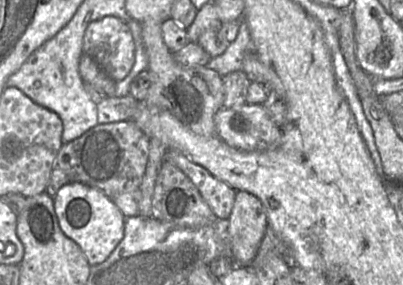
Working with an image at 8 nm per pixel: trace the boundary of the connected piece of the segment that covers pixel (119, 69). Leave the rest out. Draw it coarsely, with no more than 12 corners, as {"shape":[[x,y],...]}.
{"shape":[[115,16],[92,22],[83,54],[114,81],[135,62],[129,26]]}

